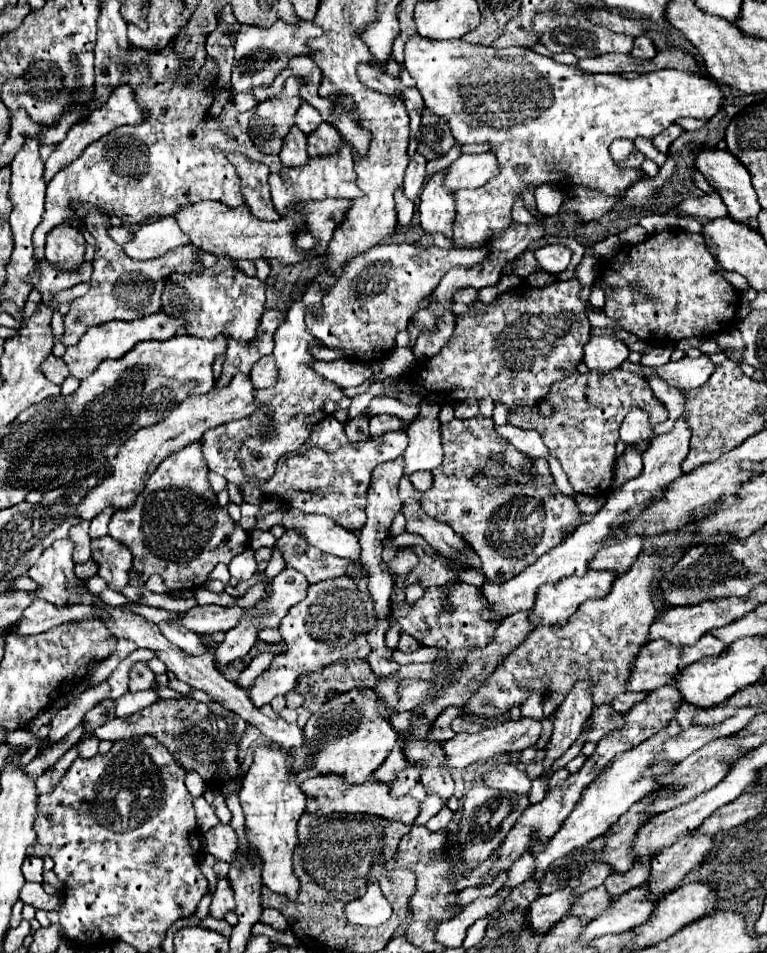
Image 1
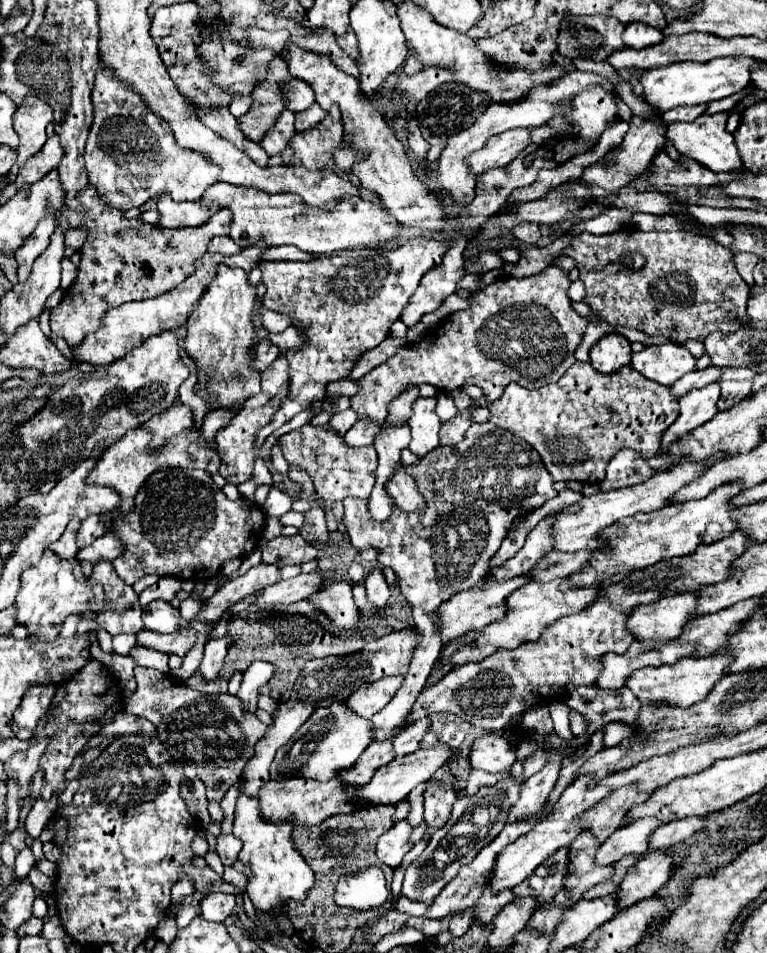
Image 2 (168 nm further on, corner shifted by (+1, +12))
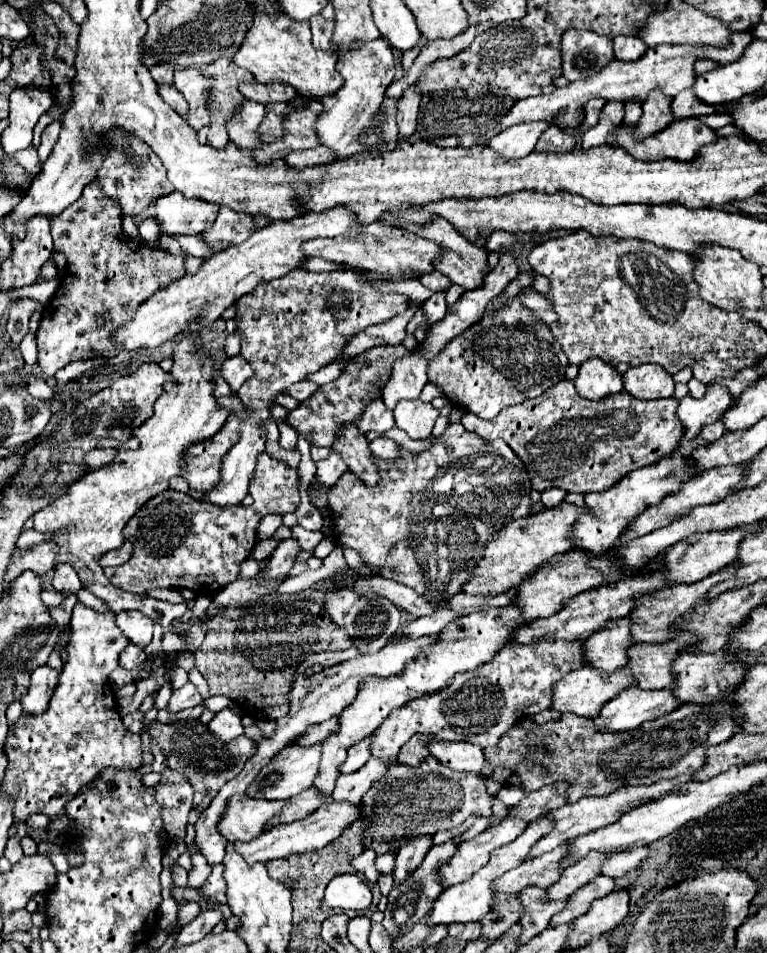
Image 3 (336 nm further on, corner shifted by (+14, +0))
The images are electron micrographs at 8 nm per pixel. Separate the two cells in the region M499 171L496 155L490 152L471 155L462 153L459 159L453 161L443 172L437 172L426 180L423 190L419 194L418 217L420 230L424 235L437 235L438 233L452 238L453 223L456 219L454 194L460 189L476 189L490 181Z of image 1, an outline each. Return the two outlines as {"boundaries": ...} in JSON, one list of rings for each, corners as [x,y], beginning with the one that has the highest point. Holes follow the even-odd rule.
{"boundaries":[[[[490,152],[471,155],[462,153],[445,169],[442,182],[455,194],[460,189],[476,189],[490,181],[499,171],[496,155]]],[[[437,172],[426,180],[419,194],[418,217],[420,230],[424,235],[438,233],[452,238],[453,223],[456,219],[454,194],[444,187],[442,178],[444,172]]]]}

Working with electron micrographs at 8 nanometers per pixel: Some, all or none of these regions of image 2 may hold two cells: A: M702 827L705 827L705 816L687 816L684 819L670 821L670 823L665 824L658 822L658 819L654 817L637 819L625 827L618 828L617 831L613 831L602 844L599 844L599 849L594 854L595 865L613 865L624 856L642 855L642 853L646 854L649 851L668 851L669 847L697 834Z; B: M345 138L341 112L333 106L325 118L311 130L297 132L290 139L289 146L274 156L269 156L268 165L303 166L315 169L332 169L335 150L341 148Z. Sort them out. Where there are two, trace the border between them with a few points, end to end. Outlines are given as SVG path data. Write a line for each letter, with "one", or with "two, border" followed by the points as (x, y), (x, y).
A: two, border (663, 824), (648, 837), (647, 848), (649, 850)
B: one

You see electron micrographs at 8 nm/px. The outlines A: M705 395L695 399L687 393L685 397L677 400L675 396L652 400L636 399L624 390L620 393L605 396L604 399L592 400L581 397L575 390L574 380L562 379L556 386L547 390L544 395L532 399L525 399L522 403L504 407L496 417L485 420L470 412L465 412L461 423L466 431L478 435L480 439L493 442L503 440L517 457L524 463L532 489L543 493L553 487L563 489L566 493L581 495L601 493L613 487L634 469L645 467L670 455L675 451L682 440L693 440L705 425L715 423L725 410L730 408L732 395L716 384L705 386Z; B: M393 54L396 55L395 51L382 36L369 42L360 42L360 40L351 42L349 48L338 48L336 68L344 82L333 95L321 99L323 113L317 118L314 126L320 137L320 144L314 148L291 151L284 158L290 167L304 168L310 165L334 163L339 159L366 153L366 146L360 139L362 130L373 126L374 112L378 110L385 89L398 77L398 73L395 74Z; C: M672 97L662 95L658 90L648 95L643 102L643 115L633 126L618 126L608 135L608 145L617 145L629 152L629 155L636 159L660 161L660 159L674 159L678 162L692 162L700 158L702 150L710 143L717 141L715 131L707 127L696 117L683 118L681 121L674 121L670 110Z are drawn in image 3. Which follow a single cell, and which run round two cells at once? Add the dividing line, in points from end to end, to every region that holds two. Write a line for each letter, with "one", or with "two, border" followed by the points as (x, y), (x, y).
A: two, border (678, 400), (675, 413), (681, 425), (682, 439)
B: two, border (320, 144), (325, 144), (338, 156), (343, 157)
C: two, border (674, 121), (658, 133), (642, 139), (635, 138), (632, 135), (632, 126)

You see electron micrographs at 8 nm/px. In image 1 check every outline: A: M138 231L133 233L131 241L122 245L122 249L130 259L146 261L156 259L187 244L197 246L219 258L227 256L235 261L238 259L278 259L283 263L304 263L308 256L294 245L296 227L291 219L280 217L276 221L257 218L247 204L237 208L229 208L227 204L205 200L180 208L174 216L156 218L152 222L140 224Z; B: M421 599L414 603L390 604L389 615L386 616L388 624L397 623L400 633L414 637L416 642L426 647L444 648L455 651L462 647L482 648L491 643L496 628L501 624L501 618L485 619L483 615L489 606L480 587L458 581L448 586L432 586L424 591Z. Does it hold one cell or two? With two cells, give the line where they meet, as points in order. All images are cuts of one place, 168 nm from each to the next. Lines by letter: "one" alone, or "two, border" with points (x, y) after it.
A: two, border (174, 216), (178, 226), (188, 237), (190, 243)
B: one

